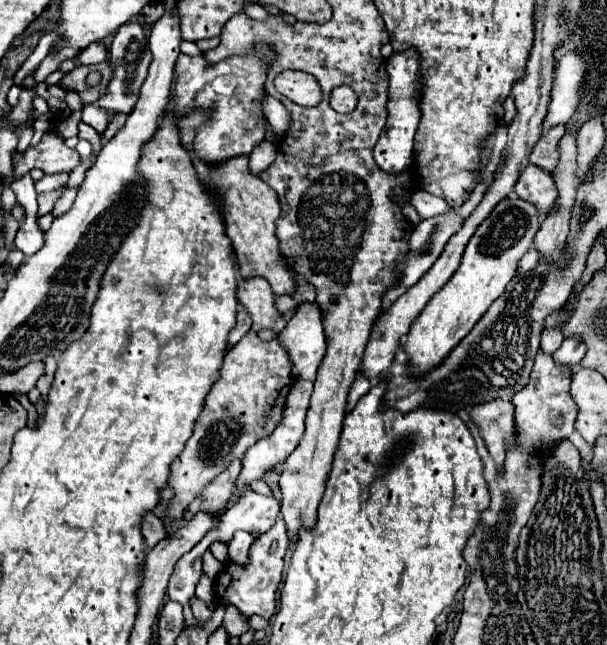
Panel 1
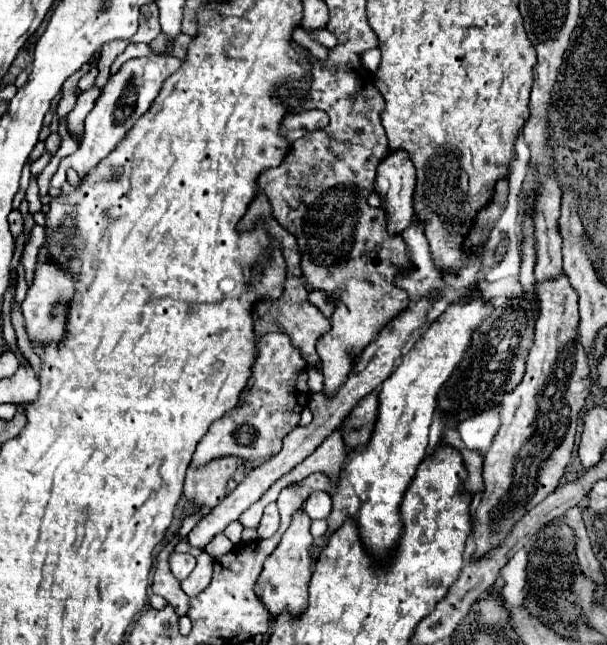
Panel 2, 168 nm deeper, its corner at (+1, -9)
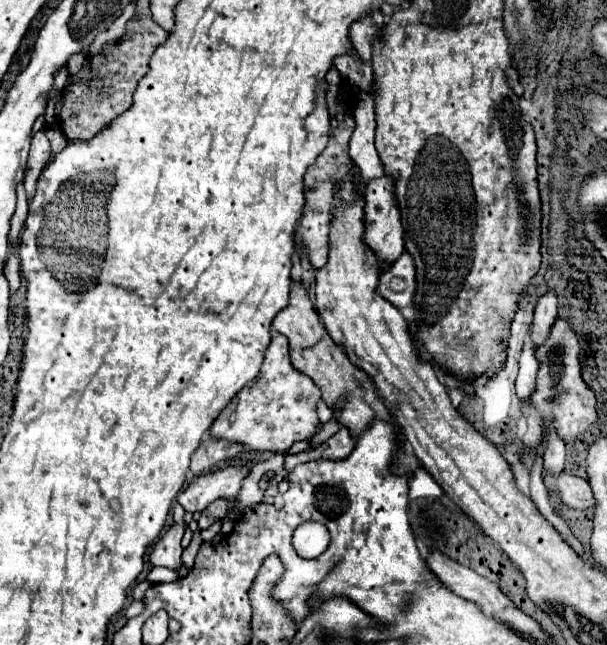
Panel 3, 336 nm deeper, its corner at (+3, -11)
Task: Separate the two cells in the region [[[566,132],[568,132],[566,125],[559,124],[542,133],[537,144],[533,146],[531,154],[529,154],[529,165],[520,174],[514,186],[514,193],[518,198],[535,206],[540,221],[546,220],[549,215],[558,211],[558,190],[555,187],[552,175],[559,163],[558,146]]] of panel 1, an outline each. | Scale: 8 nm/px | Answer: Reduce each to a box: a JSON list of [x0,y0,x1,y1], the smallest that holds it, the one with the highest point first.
[[529,124,568,175],[514,164,558,220]]

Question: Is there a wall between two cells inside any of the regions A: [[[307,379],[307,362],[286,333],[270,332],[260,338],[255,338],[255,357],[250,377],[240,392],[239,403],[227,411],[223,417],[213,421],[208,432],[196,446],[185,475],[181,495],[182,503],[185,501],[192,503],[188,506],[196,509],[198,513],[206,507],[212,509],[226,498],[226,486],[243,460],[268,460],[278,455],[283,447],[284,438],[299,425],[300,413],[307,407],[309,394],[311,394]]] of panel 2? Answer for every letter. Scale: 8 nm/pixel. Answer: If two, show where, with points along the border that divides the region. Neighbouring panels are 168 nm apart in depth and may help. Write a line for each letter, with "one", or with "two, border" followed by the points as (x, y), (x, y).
A: two, border (240, 462), (234, 456), (222, 456), (214, 458), (197, 468), (189, 468)

